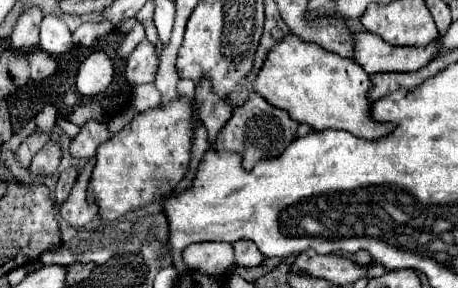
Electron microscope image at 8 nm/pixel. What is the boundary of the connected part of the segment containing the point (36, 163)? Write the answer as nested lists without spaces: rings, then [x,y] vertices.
[[[47,143],[41,151],[37,151],[37,155],[33,157],[31,165],[29,165],[29,173],[31,175],[53,175],[55,169],[59,167],[61,161],[61,149],[55,143]]]

